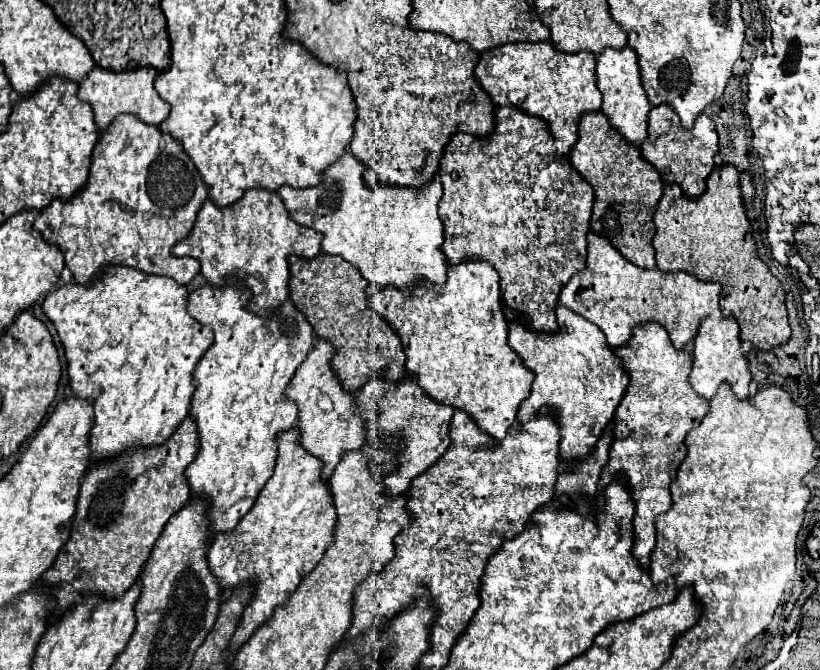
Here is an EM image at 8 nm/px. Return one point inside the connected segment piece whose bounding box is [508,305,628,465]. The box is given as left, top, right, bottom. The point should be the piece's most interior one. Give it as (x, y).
(576, 374)

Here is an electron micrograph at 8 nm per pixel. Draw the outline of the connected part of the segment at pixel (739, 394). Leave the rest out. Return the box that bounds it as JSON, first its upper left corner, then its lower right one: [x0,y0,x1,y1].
[690,311,750,401]

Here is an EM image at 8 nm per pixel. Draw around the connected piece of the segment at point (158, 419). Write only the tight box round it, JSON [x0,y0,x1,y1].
[44,267,212,465]

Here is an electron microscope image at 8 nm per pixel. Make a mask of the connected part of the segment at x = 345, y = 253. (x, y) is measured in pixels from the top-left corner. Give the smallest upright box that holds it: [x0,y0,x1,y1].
[278,151,448,297]

